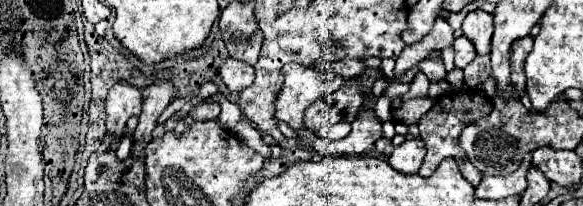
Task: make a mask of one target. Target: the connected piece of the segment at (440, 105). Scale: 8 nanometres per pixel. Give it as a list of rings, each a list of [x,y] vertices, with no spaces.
[[[477,88],[451,90],[451,92],[443,94],[443,96],[439,96],[439,98],[433,102],[431,110],[429,110],[429,112],[419,120],[419,124],[417,124],[417,126],[419,126],[419,132],[421,132],[421,140],[423,140],[425,146],[427,146],[427,154],[425,154],[425,160],[423,160],[421,168],[419,168],[419,176],[431,176],[431,172],[441,164],[443,158],[453,156],[453,158],[457,160],[457,164],[459,164],[463,176],[465,176],[473,186],[477,186],[483,174],[469,162],[469,158],[467,158],[465,152],[461,150],[461,146],[459,146],[459,134],[461,134],[461,130],[463,130],[465,126],[469,126],[471,122],[475,122],[475,120],[479,120],[479,118],[491,114],[491,110],[493,110],[491,98],[485,96],[485,92],[479,92]]]

